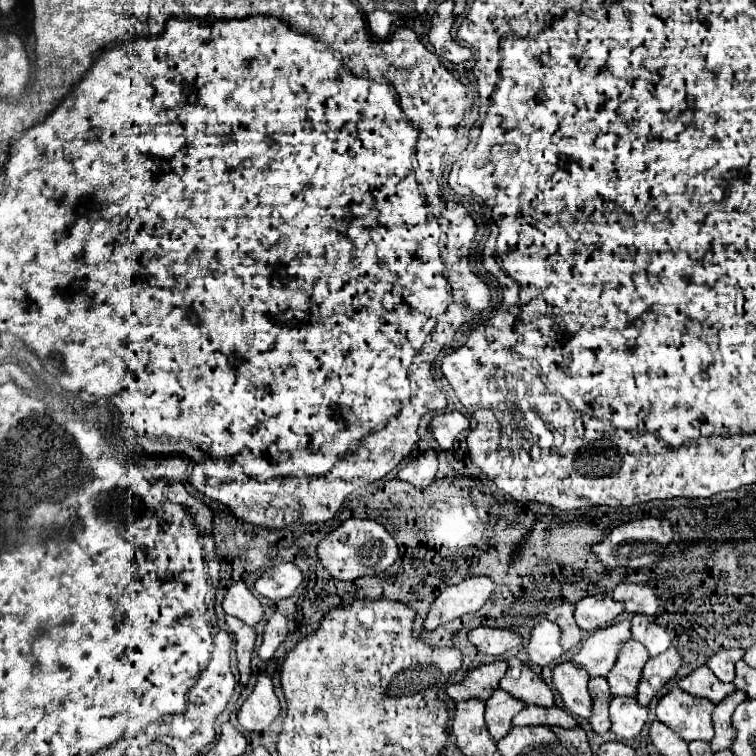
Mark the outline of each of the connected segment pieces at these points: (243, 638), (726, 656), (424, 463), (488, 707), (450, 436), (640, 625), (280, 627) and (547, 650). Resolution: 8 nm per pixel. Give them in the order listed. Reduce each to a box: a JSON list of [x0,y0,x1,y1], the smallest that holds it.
[[227,616,255,686],[707,650,743,682],[397,450,437,488],[485,688,525,742],[429,412,469,450],[631,616,671,656],[259,614,289,660],[525,620,563,666]]

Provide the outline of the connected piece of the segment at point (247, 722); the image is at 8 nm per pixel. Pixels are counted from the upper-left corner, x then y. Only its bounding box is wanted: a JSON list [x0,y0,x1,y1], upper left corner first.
[237,676,281,732]

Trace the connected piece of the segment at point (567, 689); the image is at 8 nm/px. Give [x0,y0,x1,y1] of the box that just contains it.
[553,662,591,718]

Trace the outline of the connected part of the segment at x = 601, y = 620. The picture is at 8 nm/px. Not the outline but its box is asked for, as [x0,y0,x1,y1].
[575,594,623,632]

